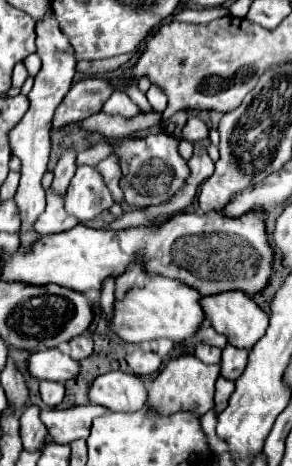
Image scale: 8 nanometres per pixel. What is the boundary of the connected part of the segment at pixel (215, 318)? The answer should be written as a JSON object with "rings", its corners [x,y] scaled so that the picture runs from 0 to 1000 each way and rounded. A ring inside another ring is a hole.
{"rings":[[[825,624],[695,637],[688,655],[723,702],[764,715],[777,736],[812,749],[866,749],[921,697],[921,680]]]}

